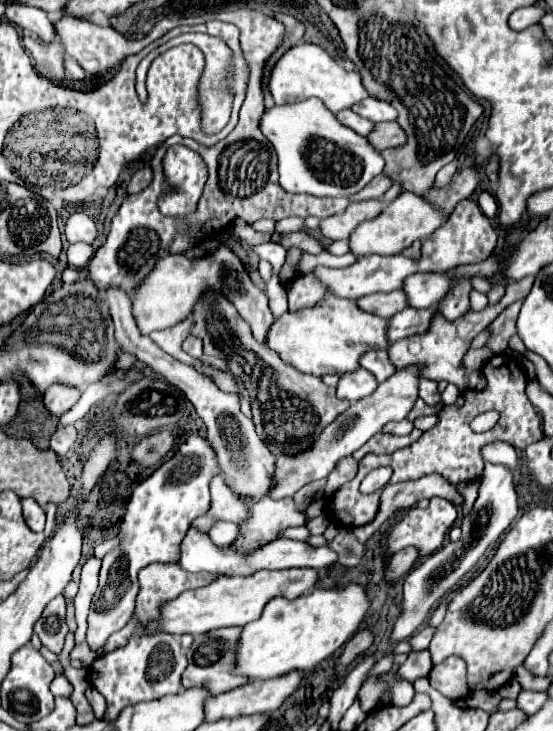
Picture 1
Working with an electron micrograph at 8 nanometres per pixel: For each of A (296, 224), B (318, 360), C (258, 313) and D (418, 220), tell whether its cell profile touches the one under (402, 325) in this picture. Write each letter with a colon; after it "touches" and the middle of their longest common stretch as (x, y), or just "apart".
A: apart
B: touches (386, 333)
C: apart
D: apart

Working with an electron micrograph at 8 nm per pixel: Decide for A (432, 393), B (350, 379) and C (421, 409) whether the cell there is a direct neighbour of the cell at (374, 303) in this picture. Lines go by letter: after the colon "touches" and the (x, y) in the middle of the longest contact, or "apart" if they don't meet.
A: apart
B: apart
C: apart

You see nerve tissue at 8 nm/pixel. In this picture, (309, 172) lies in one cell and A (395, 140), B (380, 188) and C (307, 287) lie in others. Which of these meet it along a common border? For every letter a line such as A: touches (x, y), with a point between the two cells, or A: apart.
A: touches (372, 145)
B: touches (365, 186)
C: apart

